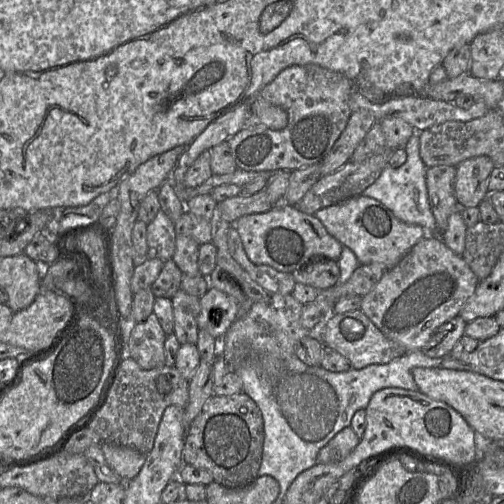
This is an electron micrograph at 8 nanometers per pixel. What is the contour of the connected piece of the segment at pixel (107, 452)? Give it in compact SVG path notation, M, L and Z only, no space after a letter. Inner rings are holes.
M101 443L101 449L108 465L121 477L123 483L135 478L146 460L146 455L137 450L112 443Z

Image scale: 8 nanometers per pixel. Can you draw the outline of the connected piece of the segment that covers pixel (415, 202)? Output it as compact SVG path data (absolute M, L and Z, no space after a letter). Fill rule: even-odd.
M415 132L404 149L407 153L406 162L398 168L387 165L378 179L366 188L361 195L378 200L400 221L421 226L427 236L438 236L426 187L426 170L428 167L423 163L419 153L419 132Z

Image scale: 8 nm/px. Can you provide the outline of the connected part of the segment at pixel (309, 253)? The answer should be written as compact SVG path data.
M281 203L267 212L242 216L232 226L238 231L250 261L281 272L292 273L321 259L337 261L341 255L342 244L326 231L314 215L305 214L296 206Z

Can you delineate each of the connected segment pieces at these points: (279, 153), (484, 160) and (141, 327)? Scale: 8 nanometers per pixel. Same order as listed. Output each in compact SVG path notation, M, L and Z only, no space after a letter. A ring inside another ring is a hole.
M316 64L293 65L282 70L272 82L258 94L268 103L284 109L288 116L287 125L281 130L272 130L264 125L242 129L228 138L228 144L237 169L256 172L294 171L316 163L330 152L344 131L351 116L349 98L354 90L348 77Z
M487 156L467 159L458 164L454 182L456 200L461 208L478 207L488 195L488 181L494 163Z
M152 312L142 323L122 319L126 356L130 356L144 370L165 365L166 334Z

